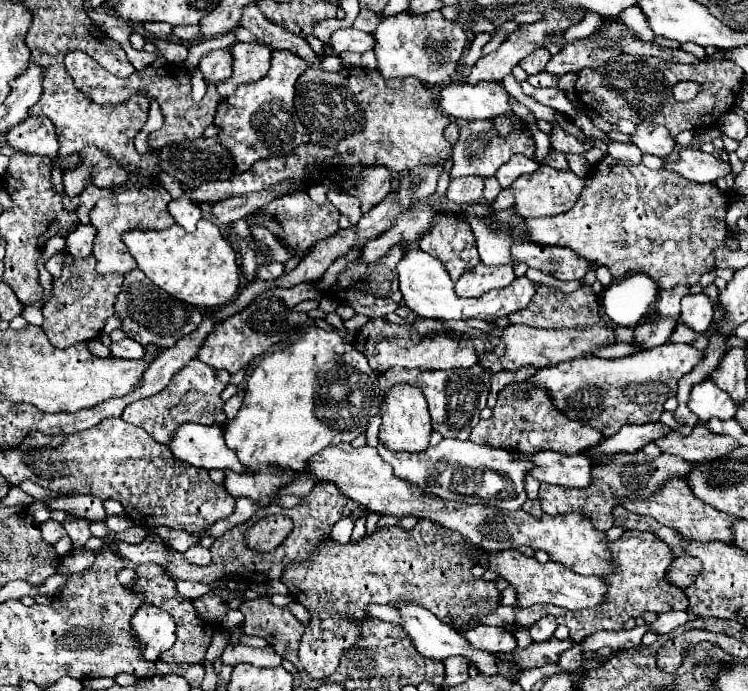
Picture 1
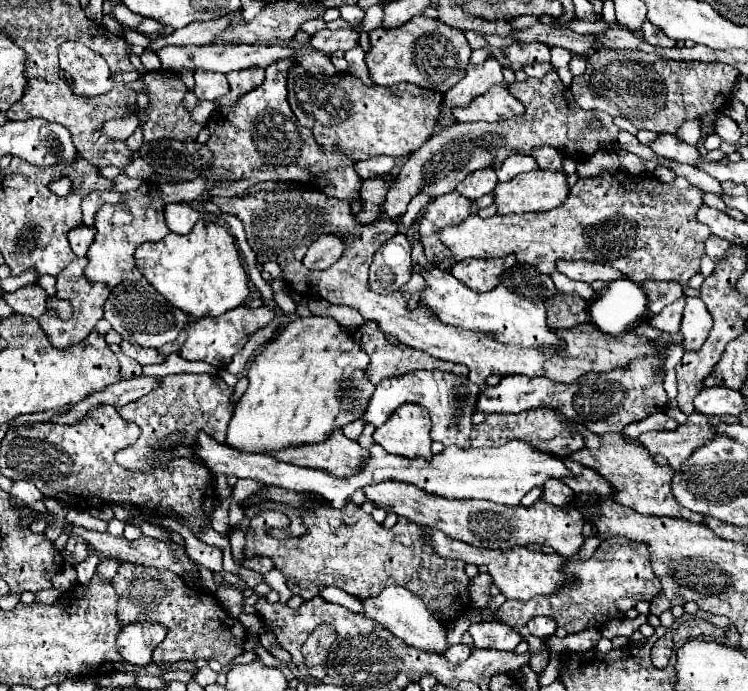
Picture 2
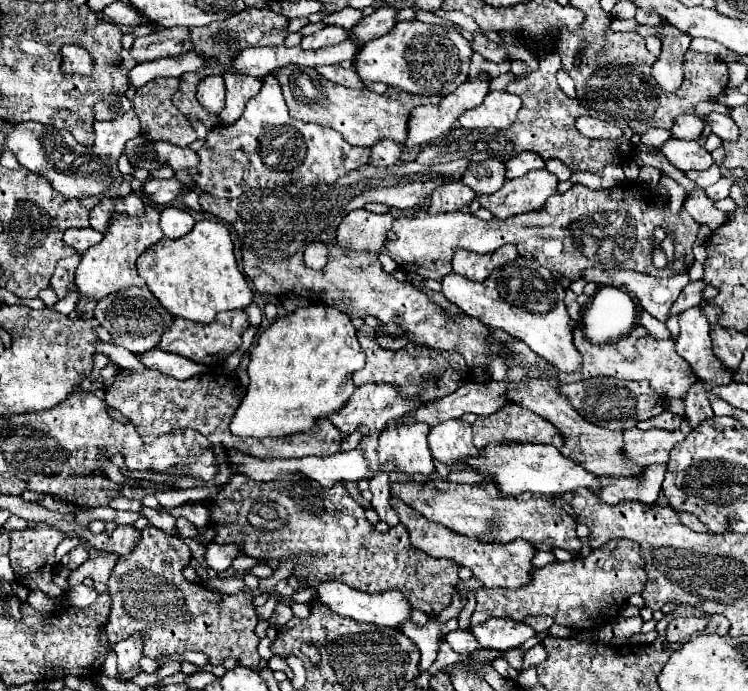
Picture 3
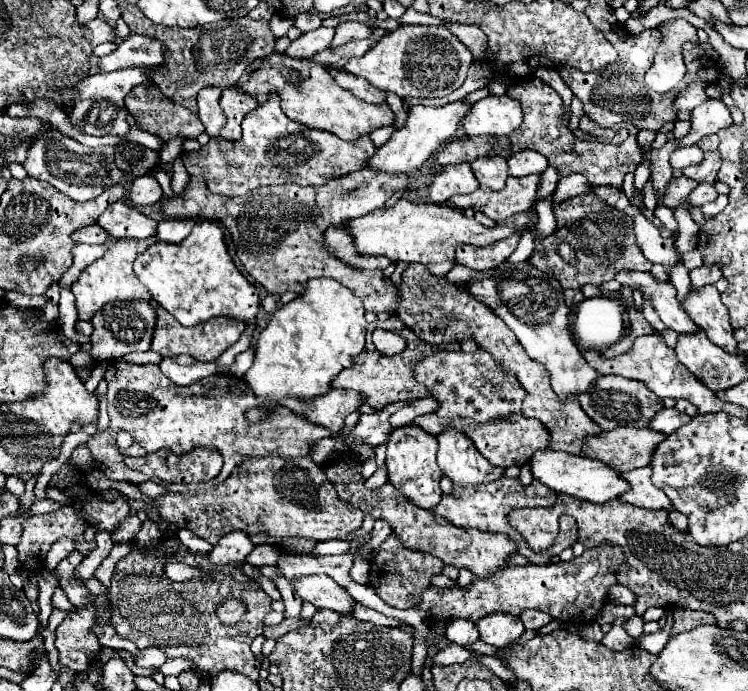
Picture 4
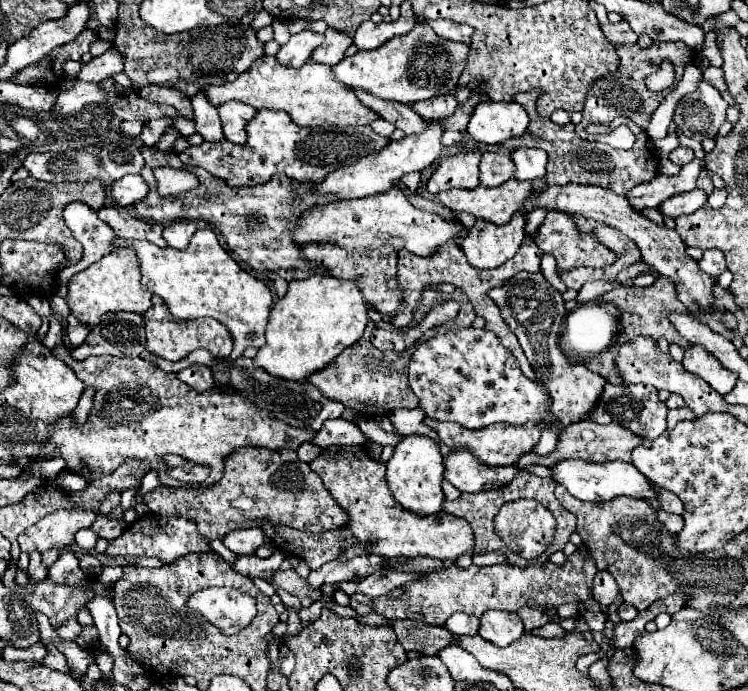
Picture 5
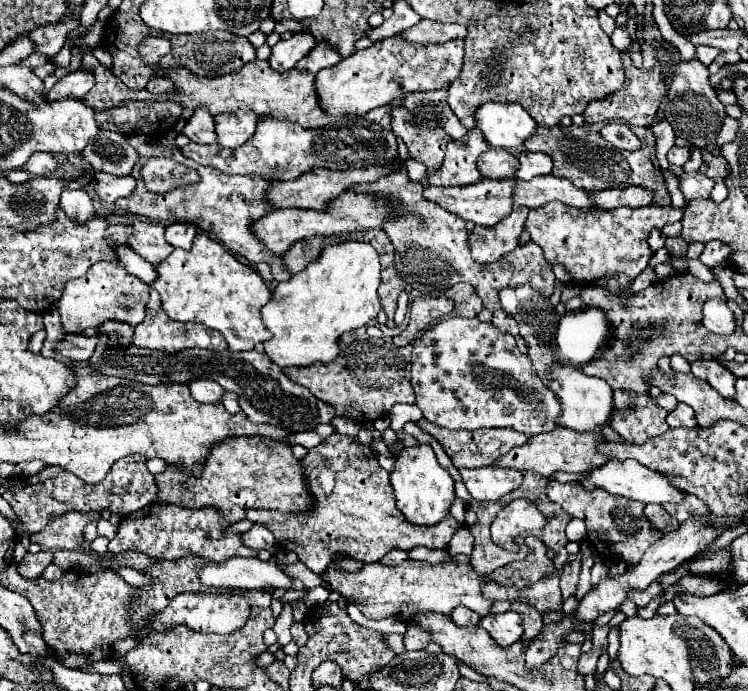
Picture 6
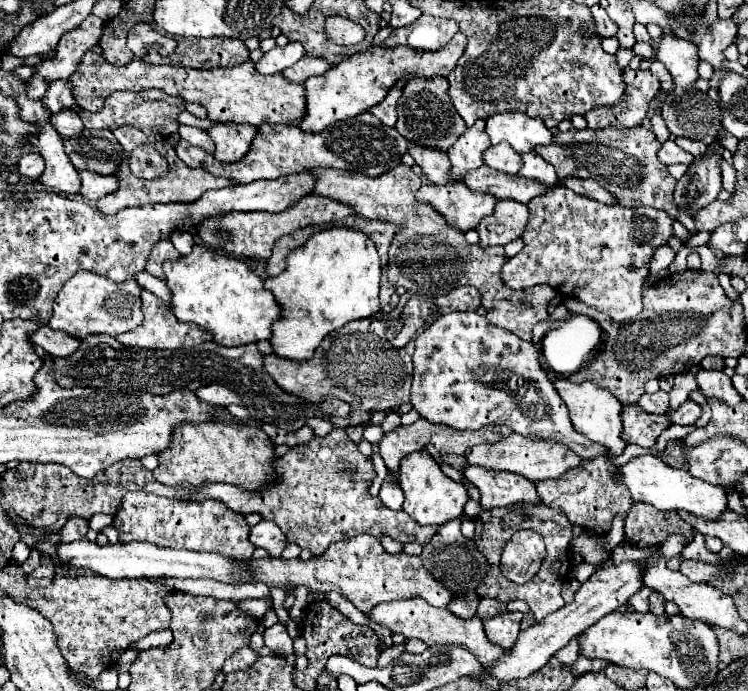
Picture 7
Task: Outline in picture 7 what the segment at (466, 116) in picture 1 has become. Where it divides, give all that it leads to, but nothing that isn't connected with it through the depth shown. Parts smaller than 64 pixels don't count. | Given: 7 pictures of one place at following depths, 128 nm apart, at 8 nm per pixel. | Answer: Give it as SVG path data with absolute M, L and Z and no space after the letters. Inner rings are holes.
M502 112L502 114L496 114L492 118L486 120L486 132L492 140L492 144L500 144L502 140L508 142L518 154L524 154L524 152L532 152L536 146L546 146L546 144L552 144L552 132L544 126L544 122L540 118L530 118L522 112Z

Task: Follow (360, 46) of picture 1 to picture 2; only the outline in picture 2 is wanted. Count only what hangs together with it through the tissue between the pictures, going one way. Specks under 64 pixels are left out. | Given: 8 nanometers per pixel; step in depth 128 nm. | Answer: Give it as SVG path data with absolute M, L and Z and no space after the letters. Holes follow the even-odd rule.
M342 28L342 30L320 30L312 36L310 40L310 46L314 50L320 50L324 54L332 54L336 50L350 50L358 44L358 38L360 34L356 30L350 30L350 28Z

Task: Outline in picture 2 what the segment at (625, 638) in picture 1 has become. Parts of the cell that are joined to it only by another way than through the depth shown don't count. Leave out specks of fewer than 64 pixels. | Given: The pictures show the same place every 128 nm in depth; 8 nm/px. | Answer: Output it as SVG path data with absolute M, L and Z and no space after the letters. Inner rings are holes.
M584 630L580 634L568 634L564 638L550 636L544 638L544 644L548 644L548 650L552 656L558 656L560 652L584 652L590 650L598 644L600 640L600 630Z

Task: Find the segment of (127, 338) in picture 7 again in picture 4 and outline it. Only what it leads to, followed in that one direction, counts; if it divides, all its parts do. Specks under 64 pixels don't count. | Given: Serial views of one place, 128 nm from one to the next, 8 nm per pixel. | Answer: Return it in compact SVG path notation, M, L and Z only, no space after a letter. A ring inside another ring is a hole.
M156 306L156 328L154 328L150 348L162 356L188 354L200 362L214 362L226 348L230 348L240 338L242 332L244 332L244 324L228 318L216 318L216 328L210 328L210 330L204 324L182 326L178 320L174 320L174 316L168 310L164 310L162 306Z

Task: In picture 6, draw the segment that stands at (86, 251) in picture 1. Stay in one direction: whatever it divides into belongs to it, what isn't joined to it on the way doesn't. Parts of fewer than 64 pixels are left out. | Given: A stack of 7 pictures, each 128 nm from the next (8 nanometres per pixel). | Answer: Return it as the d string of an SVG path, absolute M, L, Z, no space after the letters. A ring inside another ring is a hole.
M64 190L60 202L64 212L68 212L68 216L72 216L74 220L86 220L88 216L96 214L86 190ZM120 244L120 260L122 260L122 264L128 268L128 272L130 274L134 274L134 276L138 276L142 282L146 282L146 284L152 284L156 278L158 278L158 274L156 274L156 270L152 268L152 264L148 264L146 260L142 260L136 252L132 252L128 246L122 246Z

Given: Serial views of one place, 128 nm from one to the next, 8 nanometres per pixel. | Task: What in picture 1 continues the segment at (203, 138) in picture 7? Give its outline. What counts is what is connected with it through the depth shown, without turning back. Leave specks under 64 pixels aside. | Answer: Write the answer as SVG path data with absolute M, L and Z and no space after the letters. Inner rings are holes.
M222 48L222 50L206 54L200 60L198 68L204 74L204 82L208 86L216 86L220 82L226 82L230 78L230 74L232 74L232 54L230 54L230 48Z

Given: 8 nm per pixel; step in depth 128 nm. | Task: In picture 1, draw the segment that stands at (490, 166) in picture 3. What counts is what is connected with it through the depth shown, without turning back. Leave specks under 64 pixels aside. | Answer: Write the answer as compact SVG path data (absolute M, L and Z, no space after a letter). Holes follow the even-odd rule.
M466 176L450 182L446 190L446 198L456 204L472 204L482 198L482 192L484 192L484 178Z

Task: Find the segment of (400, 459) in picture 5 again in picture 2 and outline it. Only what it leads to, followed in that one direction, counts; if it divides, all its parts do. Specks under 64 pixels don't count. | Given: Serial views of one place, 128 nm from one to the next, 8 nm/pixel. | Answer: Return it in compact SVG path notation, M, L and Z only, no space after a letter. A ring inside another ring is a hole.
M416 404L400 406L392 414L392 420L374 432L374 442L390 454L432 460L428 416L424 416L424 408Z

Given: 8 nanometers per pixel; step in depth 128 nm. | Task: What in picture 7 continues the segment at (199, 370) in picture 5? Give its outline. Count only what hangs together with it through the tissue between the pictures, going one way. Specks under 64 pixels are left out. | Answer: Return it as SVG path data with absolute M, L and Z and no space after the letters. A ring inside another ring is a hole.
M210 384L210 386L204 386L200 390L196 390L196 396L208 404L216 404L216 406L228 406L228 404L244 404L242 398L232 392L230 388L224 388L220 384Z

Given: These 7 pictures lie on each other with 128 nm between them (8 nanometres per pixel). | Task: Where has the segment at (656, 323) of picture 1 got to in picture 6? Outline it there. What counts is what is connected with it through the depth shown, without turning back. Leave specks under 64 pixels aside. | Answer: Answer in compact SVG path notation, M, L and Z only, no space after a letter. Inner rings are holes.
M710 240L710 242L706 242L704 252L700 254L700 262L704 262L706 266L712 268L712 266L724 262L730 254L732 254L732 248L728 248L726 242L722 242L722 240Z

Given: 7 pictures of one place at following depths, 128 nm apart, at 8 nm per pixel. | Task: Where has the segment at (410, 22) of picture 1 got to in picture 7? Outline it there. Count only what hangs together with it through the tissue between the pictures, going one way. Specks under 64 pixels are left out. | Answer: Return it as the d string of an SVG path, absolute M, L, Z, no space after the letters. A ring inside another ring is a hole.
M462 32L454 34L454 38L436 52L416 52L412 48L380 48L374 46L366 52L352 54L350 58L342 60L340 64L332 66L326 74L308 78L304 82L306 88L306 112L300 120L300 128L304 132L322 132L326 126L354 118L372 106L380 104L388 90L400 80L400 78L414 78L414 76L448 76L458 58L464 54L466 48L466 36Z

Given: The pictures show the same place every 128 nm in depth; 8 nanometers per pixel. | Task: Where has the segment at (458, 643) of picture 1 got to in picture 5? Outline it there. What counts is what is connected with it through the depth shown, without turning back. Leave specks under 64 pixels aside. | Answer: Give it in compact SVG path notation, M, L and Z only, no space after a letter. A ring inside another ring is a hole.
M292 568L290 570L274 570L274 576L272 576L274 584L278 584L280 588L284 588L286 592L298 596L298 598L304 598L304 596L310 596L314 600L320 600L322 592L320 590L312 590L308 586L308 582L304 578L300 578Z

